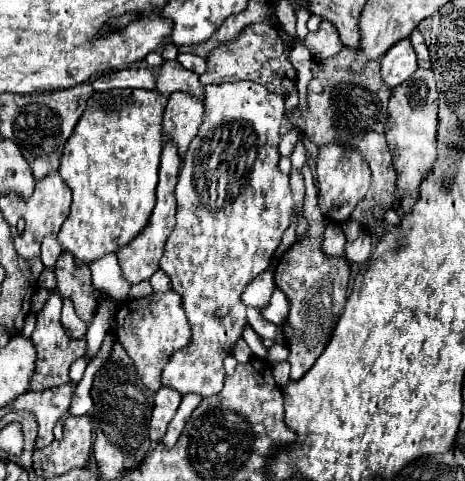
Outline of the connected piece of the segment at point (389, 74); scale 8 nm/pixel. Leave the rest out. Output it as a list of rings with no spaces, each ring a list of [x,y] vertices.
[[[401,40],[391,46],[381,58],[381,78],[389,88],[403,84],[417,70],[417,56],[409,40]]]

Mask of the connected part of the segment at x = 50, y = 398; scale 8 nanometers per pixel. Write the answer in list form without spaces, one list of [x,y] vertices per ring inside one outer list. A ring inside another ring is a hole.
[[[69,382],[45,392],[25,392],[9,406],[9,410],[27,410],[37,418],[37,424],[39,424],[39,434],[35,442],[37,450],[53,442],[53,428],[57,420],[69,414],[75,388],[77,388],[77,382]]]

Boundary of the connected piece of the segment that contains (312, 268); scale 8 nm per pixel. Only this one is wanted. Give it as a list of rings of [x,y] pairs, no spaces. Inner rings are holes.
[[[309,164],[303,166],[303,178],[305,178],[305,200],[303,200],[303,218],[307,220],[307,232],[305,238],[297,240],[279,260],[275,268],[275,282],[277,288],[283,290],[291,302],[291,312],[283,324],[285,332],[285,344],[289,346],[291,354],[287,362],[291,364],[291,380],[299,380],[323,354],[333,328],[343,312],[345,300],[347,300],[347,284],[349,284],[349,266],[347,260],[335,260],[327,256],[321,248],[323,234],[329,224],[329,220],[323,220],[323,212],[319,210],[319,198],[317,198],[317,186],[313,172]],[[325,222],[325,226],[323,226]]]

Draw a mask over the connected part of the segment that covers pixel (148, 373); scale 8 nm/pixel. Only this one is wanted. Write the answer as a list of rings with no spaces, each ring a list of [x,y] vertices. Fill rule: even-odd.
[[[169,290],[165,294],[151,294],[139,300],[127,300],[123,308],[117,312],[115,332],[125,352],[129,352],[143,384],[151,392],[157,392],[161,388],[161,370],[167,364],[169,354],[187,346],[191,328],[189,328],[185,310],[181,308],[181,296]]]

